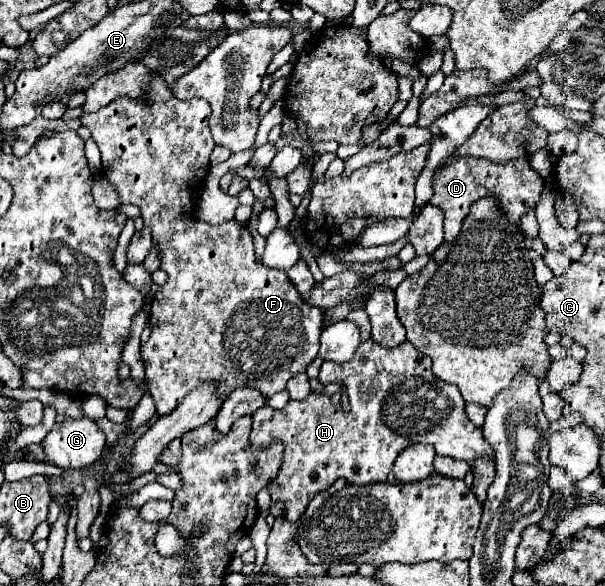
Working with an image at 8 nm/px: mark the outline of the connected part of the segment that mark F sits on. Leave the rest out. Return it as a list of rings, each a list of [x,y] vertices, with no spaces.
[[[151,74],[151,80],[147,82],[147,94],[145,98],[115,98],[111,100],[107,106],[99,108],[93,114],[83,114],[81,116],[81,124],[87,126],[91,130],[91,138],[97,142],[99,150],[101,150],[101,162],[103,162],[103,174],[109,180],[109,184],[117,190],[121,204],[135,204],[141,210],[141,218],[145,222],[145,226],[149,226],[153,230],[153,244],[155,250],[159,254],[161,260],[161,270],[167,272],[167,282],[157,290],[153,302],[151,302],[151,316],[149,316],[149,324],[151,324],[151,338],[147,344],[141,346],[141,356],[147,362],[145,368],[145,382],[149,388],[149,394],[155,400],[155,408],[157,412],[163,414],[171,414],[187,394],[191,394],[191,390],[195,390],[195,386],[203,386],[207,382],[213,382],[217,386],[217,396],[221,396],[223,400],[227,398],[227,394],[231,394],[231,390],[237,390],[239,386],[251,386],[255,390],[259,390],[265,398],[271,398],[275,392],[285,390],[287,380],[297,374],[297,372],[305,372],[307,364],[317,358],[319,352],[319,336],[323,330],[323,310],[317,306],[309,306],[301,294],[295,290],[295,286],[291,286],[287,272],[281,270],[271,270],[263,264],[257,262],[255,258],[255,250],[253,250],[253,236],[249,234],[249,230],[245,226],[241,226],[235,220],[227,220],[225,224],[219,226],[211,226],[203,220],[197,218],[197,196],[201,192],[205,174],[209,170],[209,156],[215,148],[215,142],[211,138],[211,130],[209,130],[209,116],[211,116],[211,106],[205,100],[199,98],[191,98],[191,100],[177,100],[165,86],[163,76],[161,74]]]

